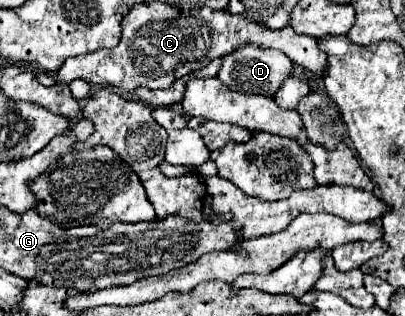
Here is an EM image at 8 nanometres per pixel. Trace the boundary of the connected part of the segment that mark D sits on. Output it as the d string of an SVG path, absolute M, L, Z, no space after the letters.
M247 43L221 59L221 69L219 69L217 77L229 89L243 91L243 93L261 93L261 95L273 97L277 93L277 89L283 85L283 81L291 75L291 69L293 69L293 63L285 57L285 53Z

